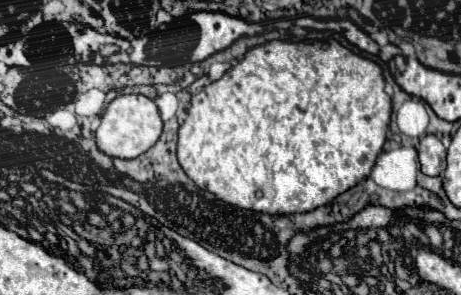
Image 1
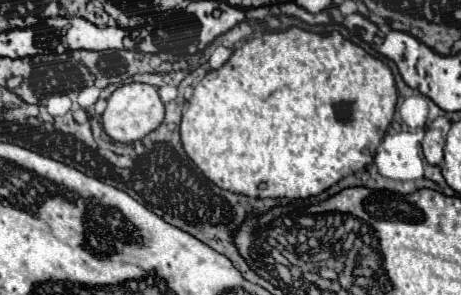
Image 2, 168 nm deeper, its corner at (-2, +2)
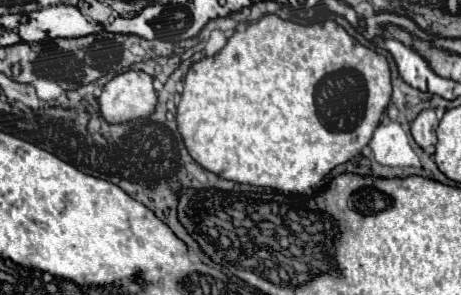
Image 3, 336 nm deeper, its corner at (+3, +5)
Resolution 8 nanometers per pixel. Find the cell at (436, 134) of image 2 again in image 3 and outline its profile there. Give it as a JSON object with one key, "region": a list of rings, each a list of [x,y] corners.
{"region":[[[423,110],[413,122],[411,122],[411,134],[415,138],[415,142],[427,150],[429,146],[433,146],[437,142],[437,136],[435,136],[435,130],[437,130],[437,116],[435,116],[435,110]]]}

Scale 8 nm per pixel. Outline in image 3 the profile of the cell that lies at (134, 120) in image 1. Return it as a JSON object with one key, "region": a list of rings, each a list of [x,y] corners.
{"region":[[[123,72],[109,80],[99,96],[101,116],[109,124],[125,124],[137,118],[147,118],[157,106],[153,78],[145,72]]]}

